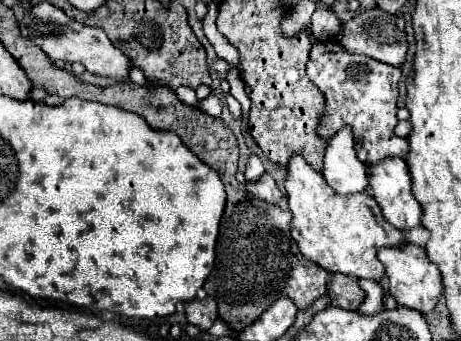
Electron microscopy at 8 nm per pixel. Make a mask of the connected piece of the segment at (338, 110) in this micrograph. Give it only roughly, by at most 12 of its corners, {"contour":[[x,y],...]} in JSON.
{"contour":[[314,40],[320,136],[352,126],[360,162],[406,158],[394,134],[402,70]]}

